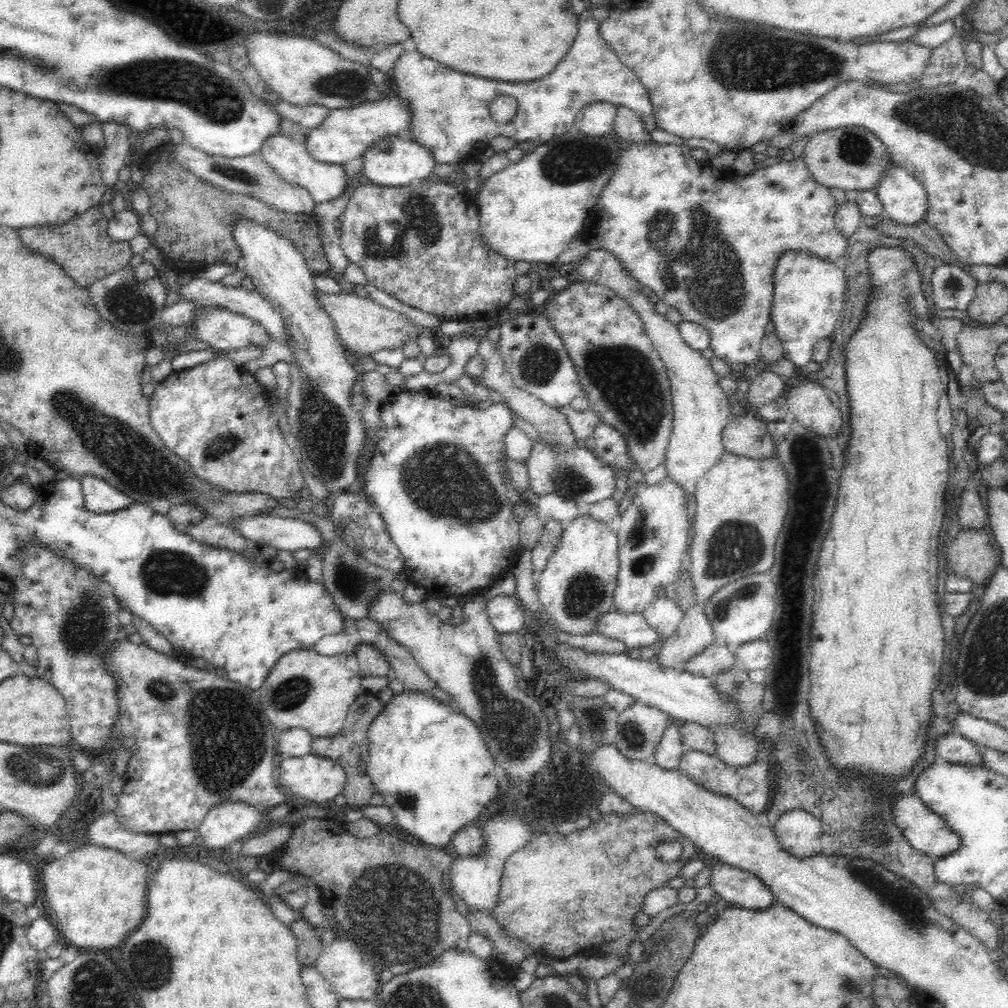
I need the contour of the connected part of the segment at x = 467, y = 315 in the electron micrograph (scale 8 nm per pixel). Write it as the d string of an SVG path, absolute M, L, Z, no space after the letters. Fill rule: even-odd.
M416 179L414 182L416 184L410 183L404 186L404 188L396 188L381 187L366 181L352 193L347 207L344 209L339 226L341 247L342 251L346 253L347 260L355 262L366 274L366 280L370 281L379 290L388 293L388 295L391 295L408 307L417 308L418 310L426 312L426 314L436 315L441 322L469 322L471 319L477 321L486 320L506 308L516 298L517 294L514 283L518 274L514 269L515 264L512 260L501 256L489 244L485 244L485 240L483 240L483 236L481 235L476 200L472 199L468 191L463 189L460 184L450 184L446 179L441 179L439 182L428 182L428 180L424 182Z

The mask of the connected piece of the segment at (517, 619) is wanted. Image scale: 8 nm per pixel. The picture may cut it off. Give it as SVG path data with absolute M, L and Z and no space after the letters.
M502 594L488 598L484 610L499 634L520 634L528 625L527 612L514 595Z

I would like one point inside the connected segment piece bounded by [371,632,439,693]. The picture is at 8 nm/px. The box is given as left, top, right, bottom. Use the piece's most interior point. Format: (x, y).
(403, 666)

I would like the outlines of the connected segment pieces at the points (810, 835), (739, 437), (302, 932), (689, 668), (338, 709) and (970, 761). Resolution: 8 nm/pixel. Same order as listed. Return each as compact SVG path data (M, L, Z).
M799 809L784 812L772 829L782 848L798 858L821 853L822 823L808 812Z
M732 416L723 432L725 452L740 457L770 460L776 455L775 440L765 423L759 417Z
M300 916L286 926L292 931L292 935L296 939L296 952L301 964L314 963L323 948L318 935L319 930Z
M707 646L704 651L693 656L686 664L686 672L696 672L706 678L718 674L720 670L726 668L738 667L735 662L735 653L728 652L722 646Z
M313 648L293 650L287 652L284 658L279 658L276 668L268 674L268 680L259 690L260 700L264 700L268 720L272 720L280 732L305 728L313 739L340 736L350 705L360 694L364 694L361 677L346 654L322 656Z
M949 733L935 738L935 752L940 760L962 765L985 767L979 754L979 746L958 733Z

